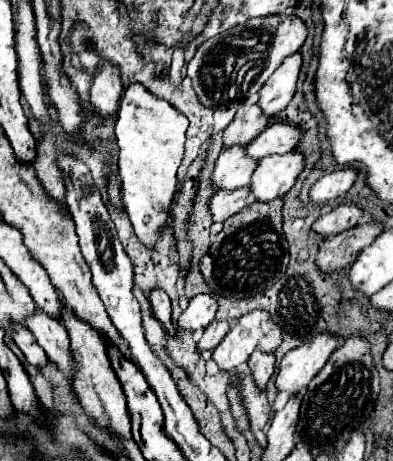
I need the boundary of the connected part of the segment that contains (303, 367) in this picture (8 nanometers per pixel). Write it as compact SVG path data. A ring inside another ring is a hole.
M321 331L315 339L291 349L279 367L277 389L297 395L301 387L307 387L309 381L317 375L317 371L327 363L329 355L337 349L339 339L331 331Z

